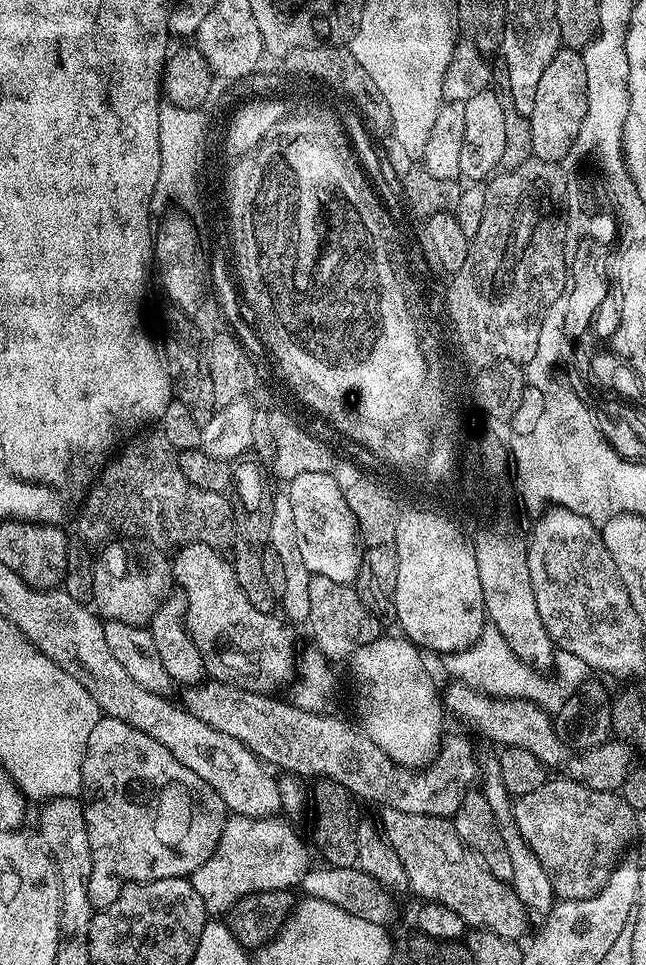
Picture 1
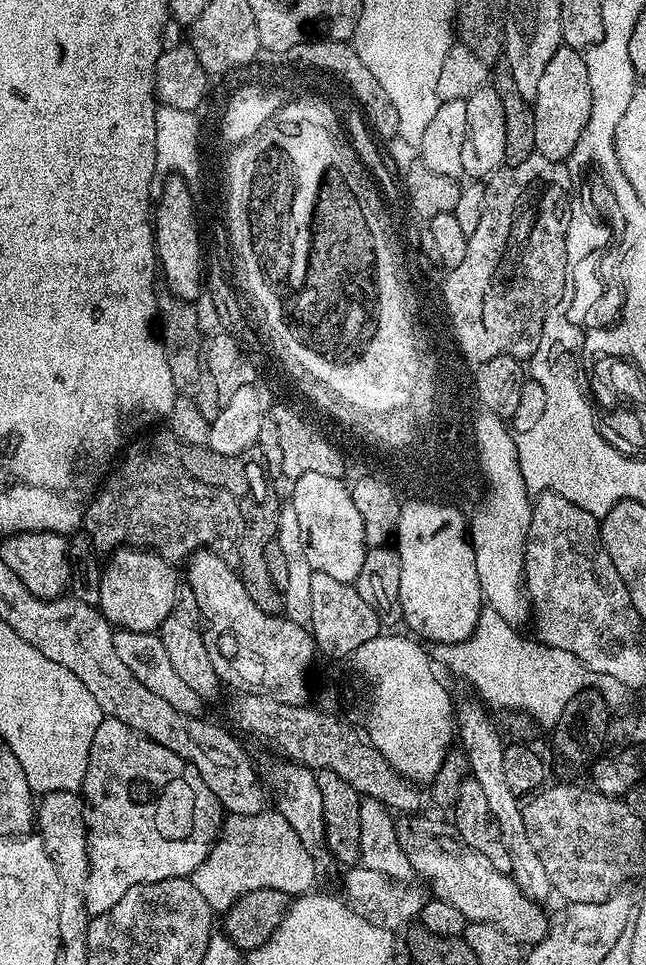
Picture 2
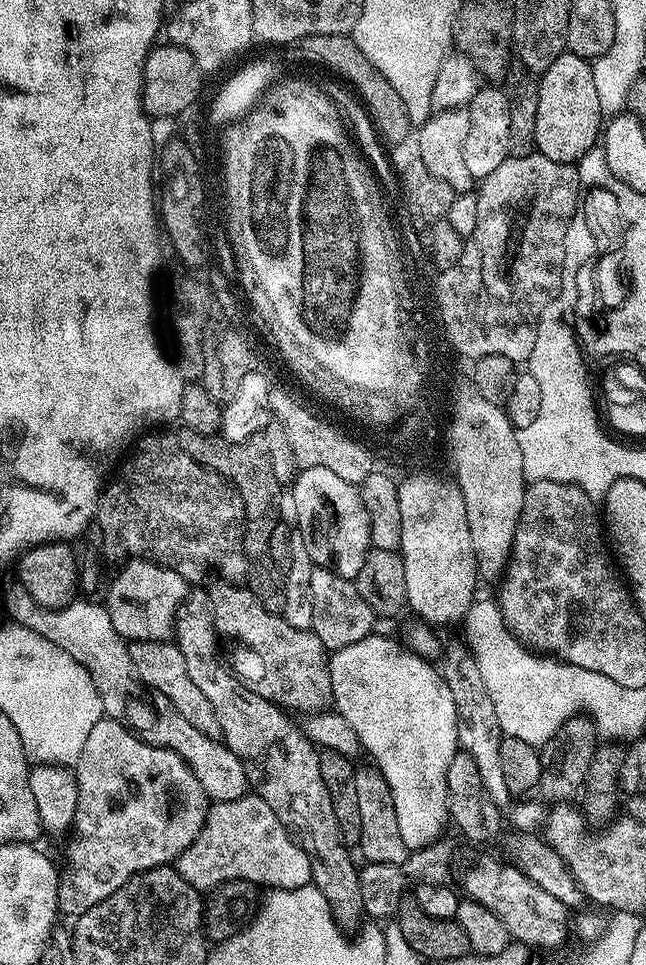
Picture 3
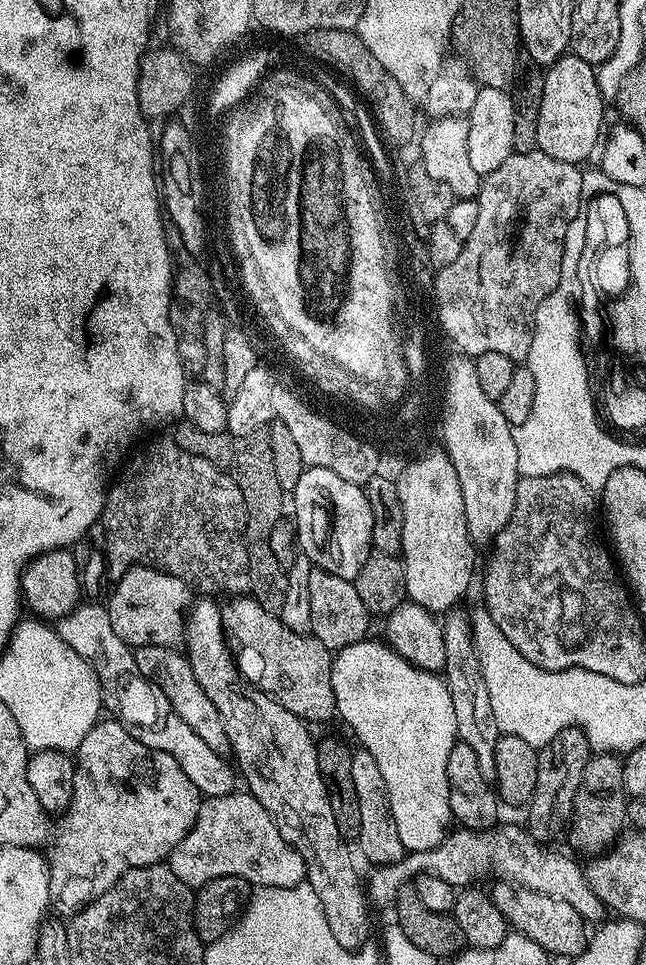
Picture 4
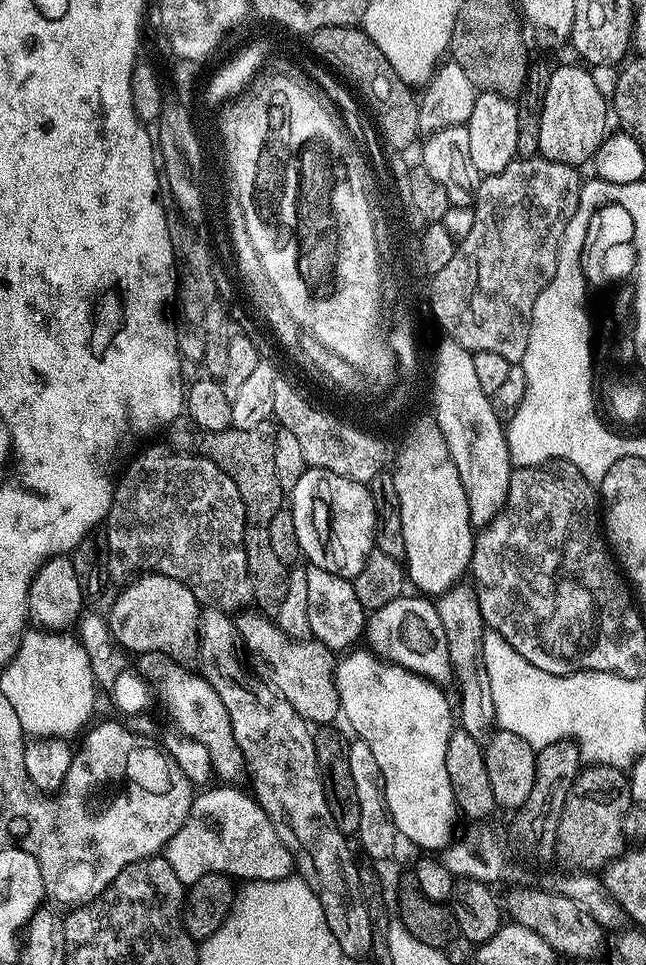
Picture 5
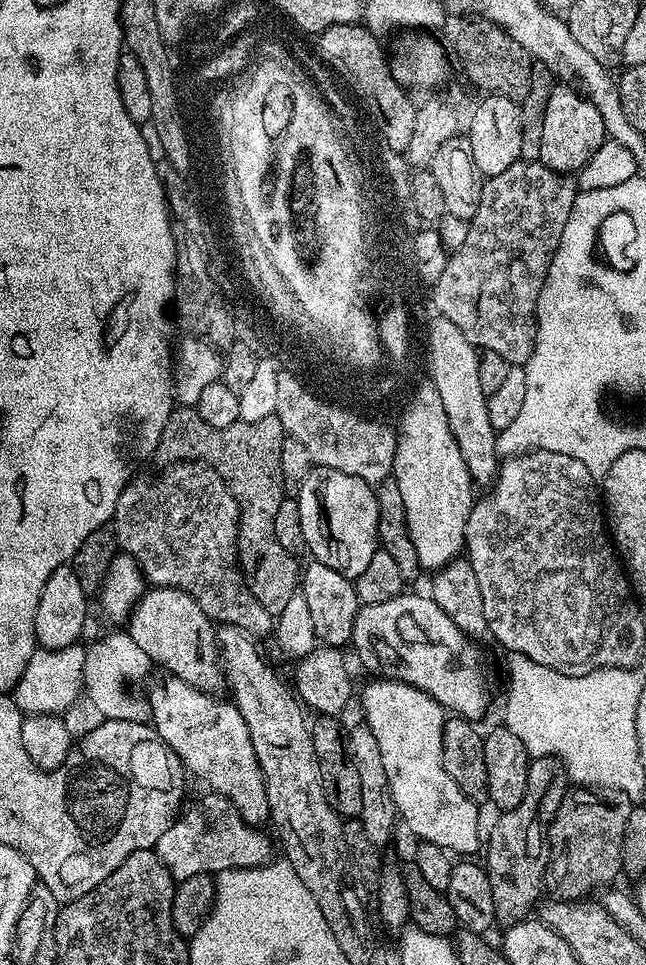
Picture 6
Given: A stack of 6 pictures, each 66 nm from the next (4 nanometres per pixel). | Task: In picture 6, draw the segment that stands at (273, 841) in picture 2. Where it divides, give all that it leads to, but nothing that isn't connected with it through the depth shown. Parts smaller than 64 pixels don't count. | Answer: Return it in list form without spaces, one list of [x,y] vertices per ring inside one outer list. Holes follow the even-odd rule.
[[[208,794],[201,804],[186,812],[177,815],[154,849],[165,868],[173,873],[195,870],[200,874],[219,874],[226,868],[259,868],[269,863],[273,841],[268,841],[259,827],[244,823],[228,797]]]

